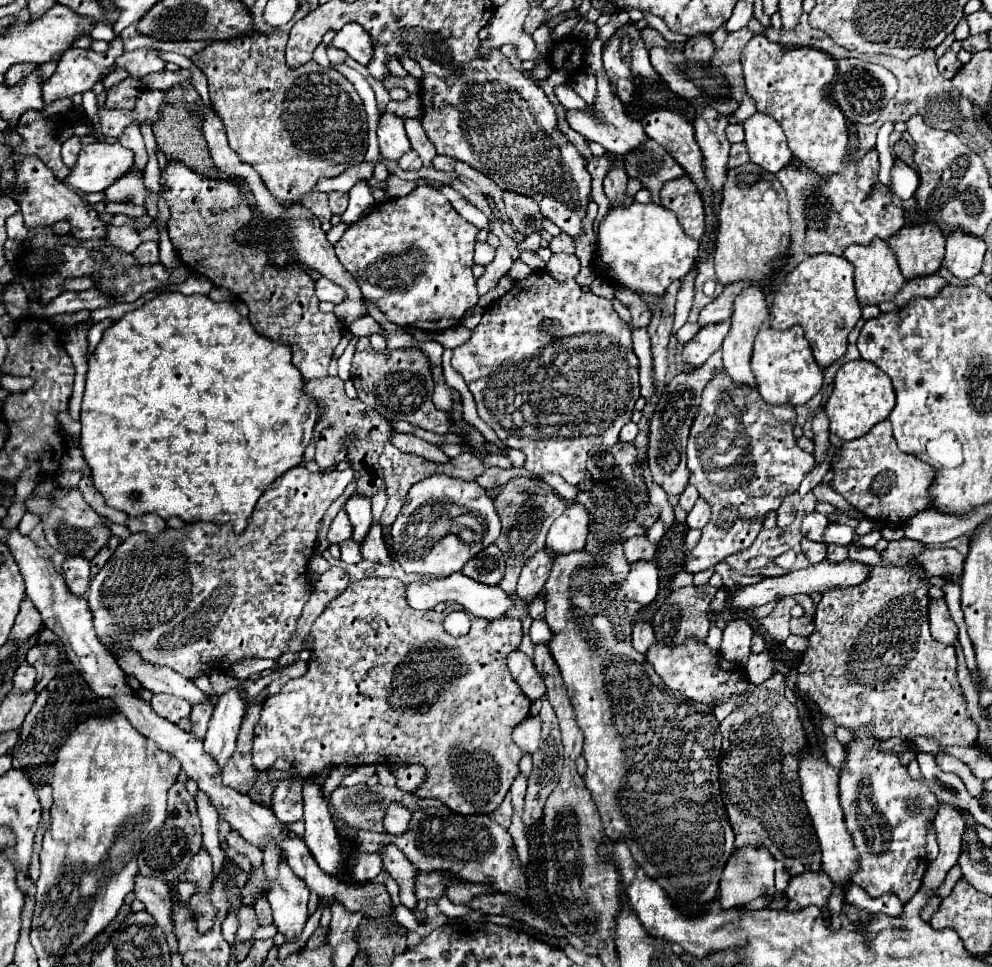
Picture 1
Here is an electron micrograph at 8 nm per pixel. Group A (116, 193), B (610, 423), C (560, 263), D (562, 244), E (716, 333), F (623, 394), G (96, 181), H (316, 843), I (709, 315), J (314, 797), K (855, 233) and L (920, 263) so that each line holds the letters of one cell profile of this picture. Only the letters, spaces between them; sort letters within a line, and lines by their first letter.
A
B F
C
D
E
G
H J
I
K
L

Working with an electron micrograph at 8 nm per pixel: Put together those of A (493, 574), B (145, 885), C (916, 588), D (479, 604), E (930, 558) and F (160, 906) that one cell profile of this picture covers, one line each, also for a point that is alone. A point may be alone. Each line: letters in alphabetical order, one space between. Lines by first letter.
A
B F
C
D
E

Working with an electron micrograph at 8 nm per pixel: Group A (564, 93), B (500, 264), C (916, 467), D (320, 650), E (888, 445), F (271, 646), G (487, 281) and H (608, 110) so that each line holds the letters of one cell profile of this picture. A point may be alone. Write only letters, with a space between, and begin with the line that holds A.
A
B G
C E
D
F
H

